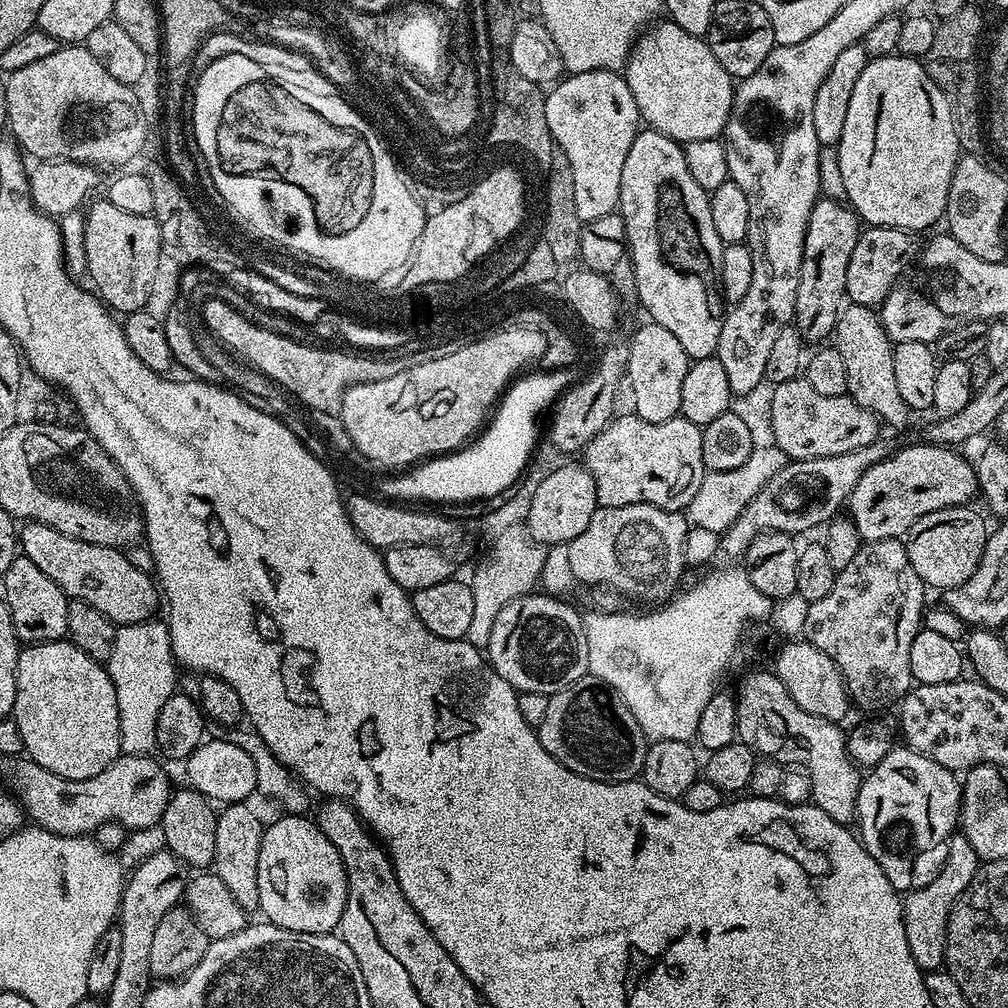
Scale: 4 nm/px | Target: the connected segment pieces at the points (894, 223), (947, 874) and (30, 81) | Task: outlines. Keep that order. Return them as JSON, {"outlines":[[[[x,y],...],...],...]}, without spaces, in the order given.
{"outlines":[[[[893,54],[869,59],[854,86],[854,95],[846,110],[846,127],[835,150],[847,203],[865,225],[901,228],[920,234],[923,228],[945,219],[950,178],[954,178],[954,166],[960,160],[962,149],[950,102],[917,57]]],[[[953,835],[947,841],[948,853],[944,856],[944,865],[940,873],[929,884],[913,887],[903,897],[904,925],[906,926],[906,942],[910,942],[910,954],[914,954],[914,962],[918,962],[923,973],[934,972],[945,967],[944,947],[948,933],[948,919],[956,899],[970,886],[974,874],[980,869],[982,861],[974,852],[973,846],[965,836]]],[[[58,46],[54,54],[7,73],[7,131],[37,161],[73,160],[97,170],[120,170],[131,165],[148,136],[148,124],[132,92],[86,46]]]]}

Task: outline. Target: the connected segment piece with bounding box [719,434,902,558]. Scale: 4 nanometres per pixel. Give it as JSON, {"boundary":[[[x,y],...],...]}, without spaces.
{"boundary":[[[881,435],[870,446],[858,446],[858,450],[846,450],[846,454],[834,454],[822,458],[789,460],[758,490],[758,494],[742,510],[742,514],[720,536],[719,551],[728,556],[743,557],[744,551],[764,532],[808,532],[827,525],[833,516],[845,507],[848,495],[858,486],[858,478],[878,462],[900,451],[902,441],[896,436]]]}

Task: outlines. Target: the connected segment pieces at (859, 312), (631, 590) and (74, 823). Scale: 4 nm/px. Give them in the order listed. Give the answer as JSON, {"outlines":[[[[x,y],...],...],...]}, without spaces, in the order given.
{"outlines":[[[[849,303],[836,319],[834,347],[842,354],[842,363],[846,366],[847,395],[858,406],[870,410],[880,417],[885,425],[893,424],[900,428],[910,417],[902,394],[898,394],[898,381],[894,379],[894,341],[886,334],[877,309],[866,304]]],[[[631,504],[617,508],[597,507],[586,530],[582,530],[578,538],[567,544],[570,550],[568,565],[581,585],[584,583],[588,584],[587,586],[610,588],[624,598],[633,596],[636,600],[664,602],[681,587],[680,575],[683,574],[684,568],[686,569],[684,543],[689,531],[689,521],[680,512],[665,512],[663,508],[655,508],[649,504]]],[[[119,755],[102,774],[94,774],[89,780],[67,780],[58,774],[50,774],[27,758],[7,761],[4,776],[7,787],[20,802],[24,815],[35,827],[45,828],[59,836],[88,836],[107,820],[118,822],[123,828],[155,828],[164,817],[168,805],[170,787],[165,765],[151,755]]]]}

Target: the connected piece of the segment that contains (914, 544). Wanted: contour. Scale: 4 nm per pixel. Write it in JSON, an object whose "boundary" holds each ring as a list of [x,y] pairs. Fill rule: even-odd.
{"boundary":[[[972,506],[934,510],[914,522],[906,534],[904,549],[910,558],[910,566],[914,566],[914,574],[918,574],[929,589],[957,588],[970,578],[970,574],[974,574],[974,570],[978,570],[989,531],[989,525],[984,525],[983,518]]]}

